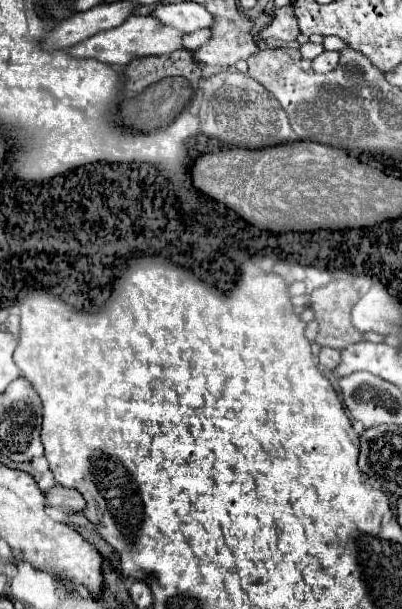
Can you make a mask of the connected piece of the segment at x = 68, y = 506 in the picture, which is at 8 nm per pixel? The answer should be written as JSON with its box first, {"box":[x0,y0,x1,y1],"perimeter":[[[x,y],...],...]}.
{"box":[47,486,85,514],"perimeter":[[[55,486],[47,492],[47,500],[53,508],[61,510],[63,514],[81,514],[85,508],[85,498],[77,490],[69,490],[63,486]]]}

